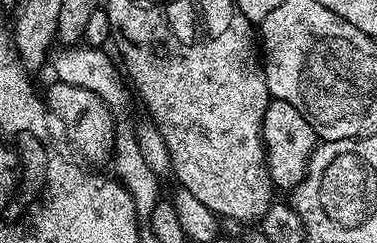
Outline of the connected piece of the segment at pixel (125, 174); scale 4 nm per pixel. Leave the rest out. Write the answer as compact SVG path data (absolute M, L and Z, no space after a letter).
M76 45L58 48L49 59L50 66L53 65L54 78L63 84L77 85L78 88L89 89L97 97L101 97L104 103L111 108L117 116L115 119L115 149L113 152L114 174L118 182L131 194L135 202L135 216L140 221L147 221L153 213L155 204L160 201L161 194L157 187L158 176L147 165L141 147L138 144L137 123L131 120L127 112L127 95L122 88L120 79L115 76L119 73L114 58L106 55L106 50L95 50L85 45Z

